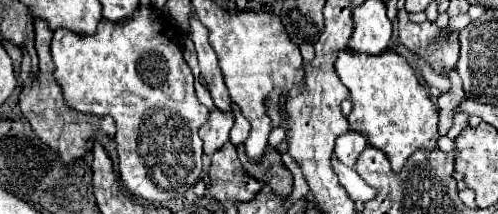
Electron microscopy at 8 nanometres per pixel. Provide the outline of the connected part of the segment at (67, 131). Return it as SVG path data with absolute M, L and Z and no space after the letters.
M34 21L34 31L36 31L36 51L38 51L38 59L40 59L40 71L20 93L20 109L22 109L22 115L30 121L32 131L36 133L36 137L42 139L42 143L50 145L50 149L54 149L58 153L62 163L70 165L86 153L86 143L96 131L104 131L108 137L114 137L114 133L116 133L114 119L84 115L84 113L78 113L78 111L70 109L64 103L62 89L54 79L54 63L52 63L52 57L50 57L52 33L50 33L50 29L44 21Z

